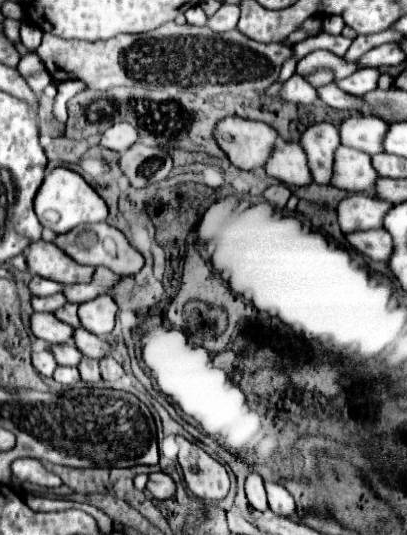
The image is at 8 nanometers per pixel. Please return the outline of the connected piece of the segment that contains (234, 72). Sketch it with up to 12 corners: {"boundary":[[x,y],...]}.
{"boundary":[[168,22],[104,42],[46,32],[54,80],[262,94],[286,44]]}

